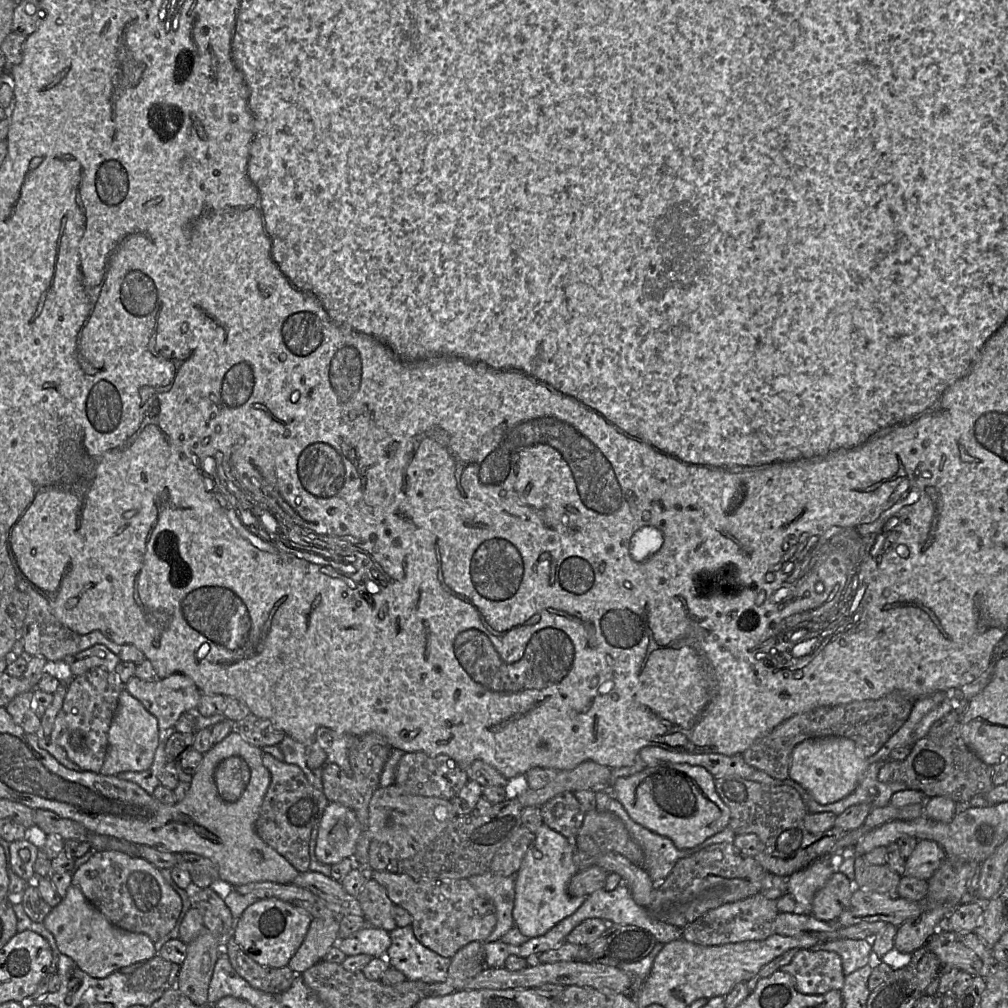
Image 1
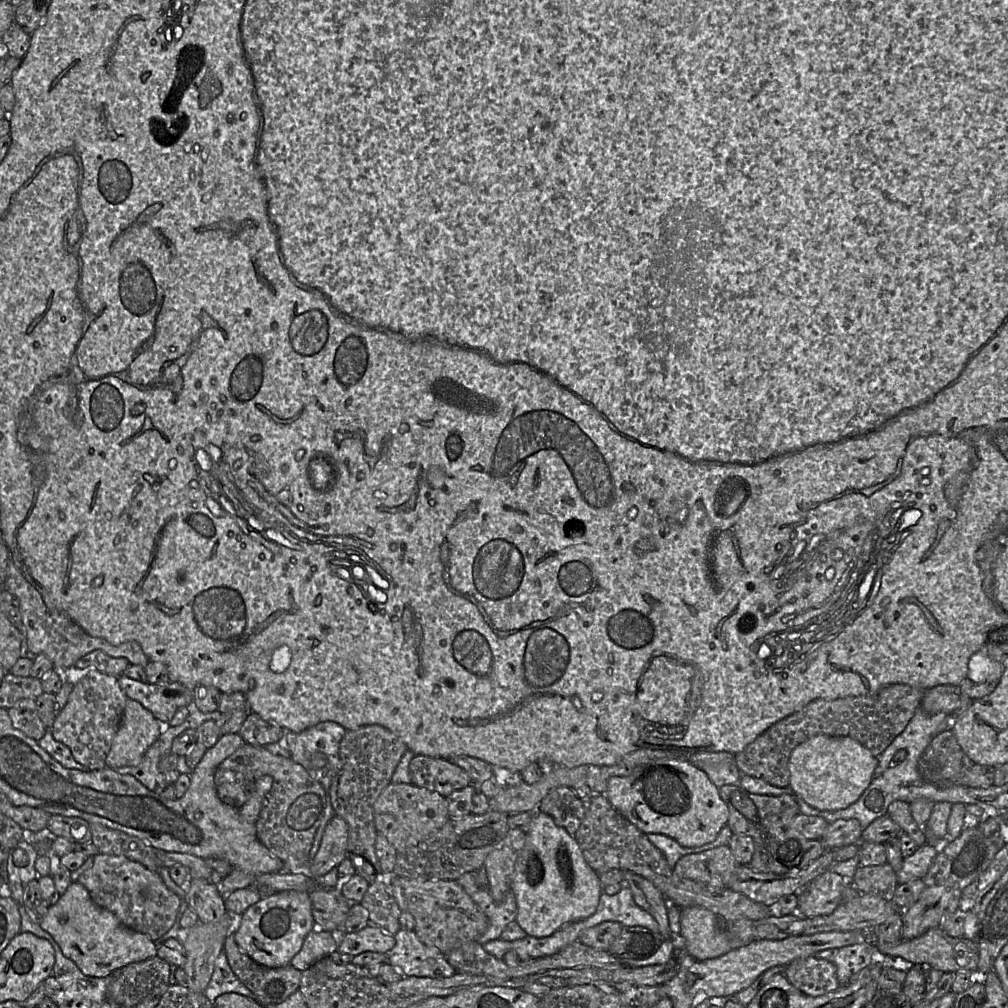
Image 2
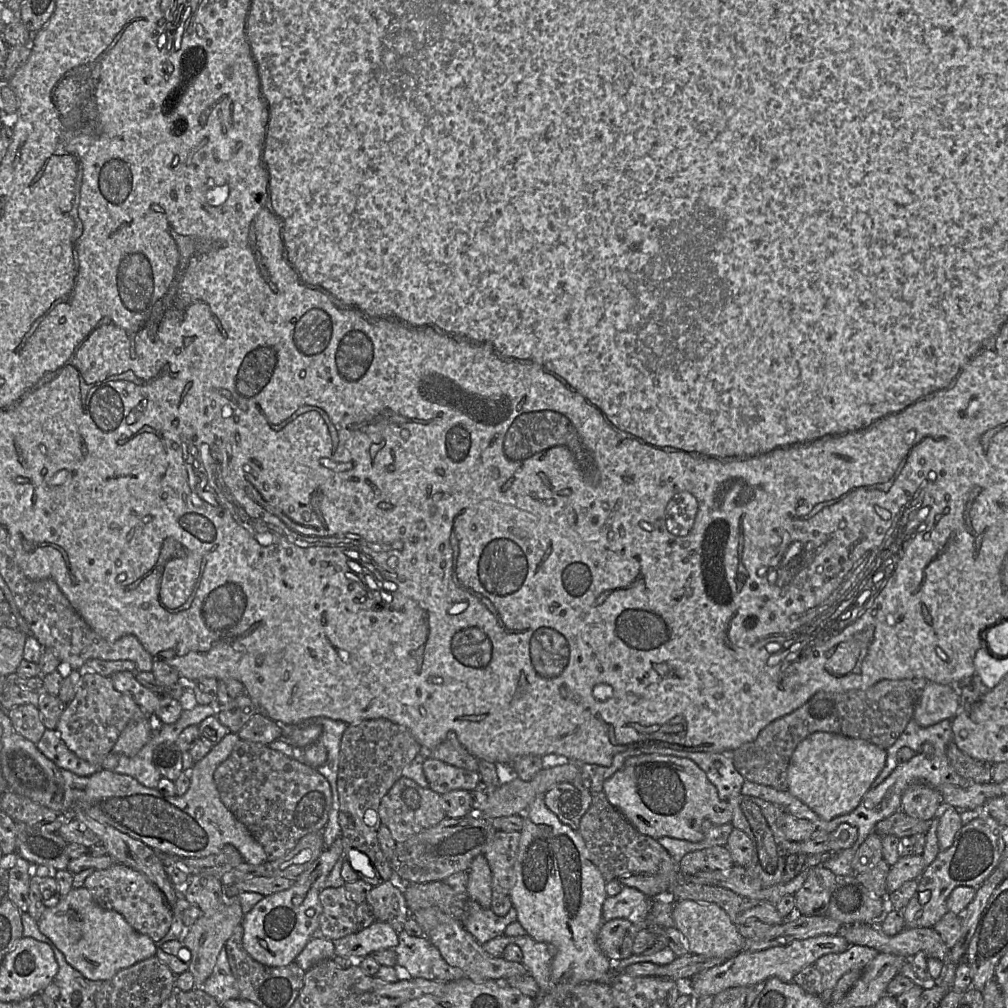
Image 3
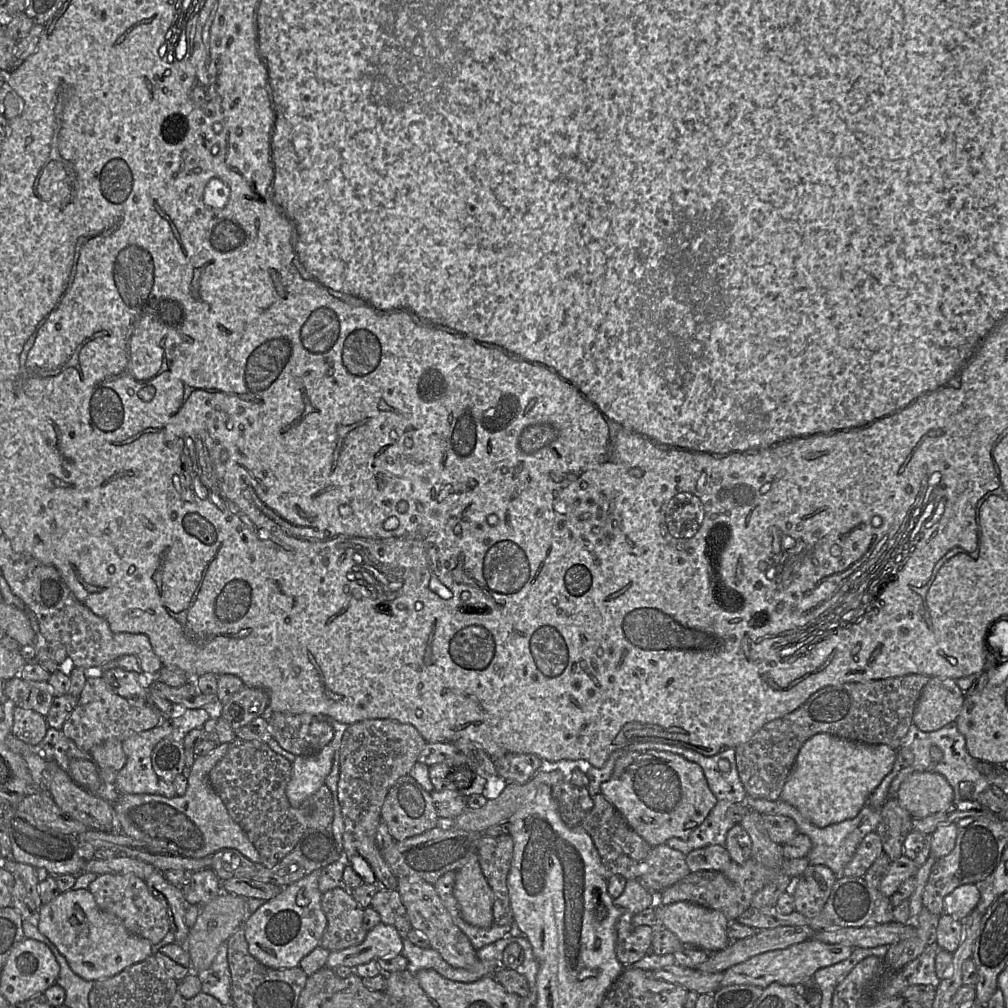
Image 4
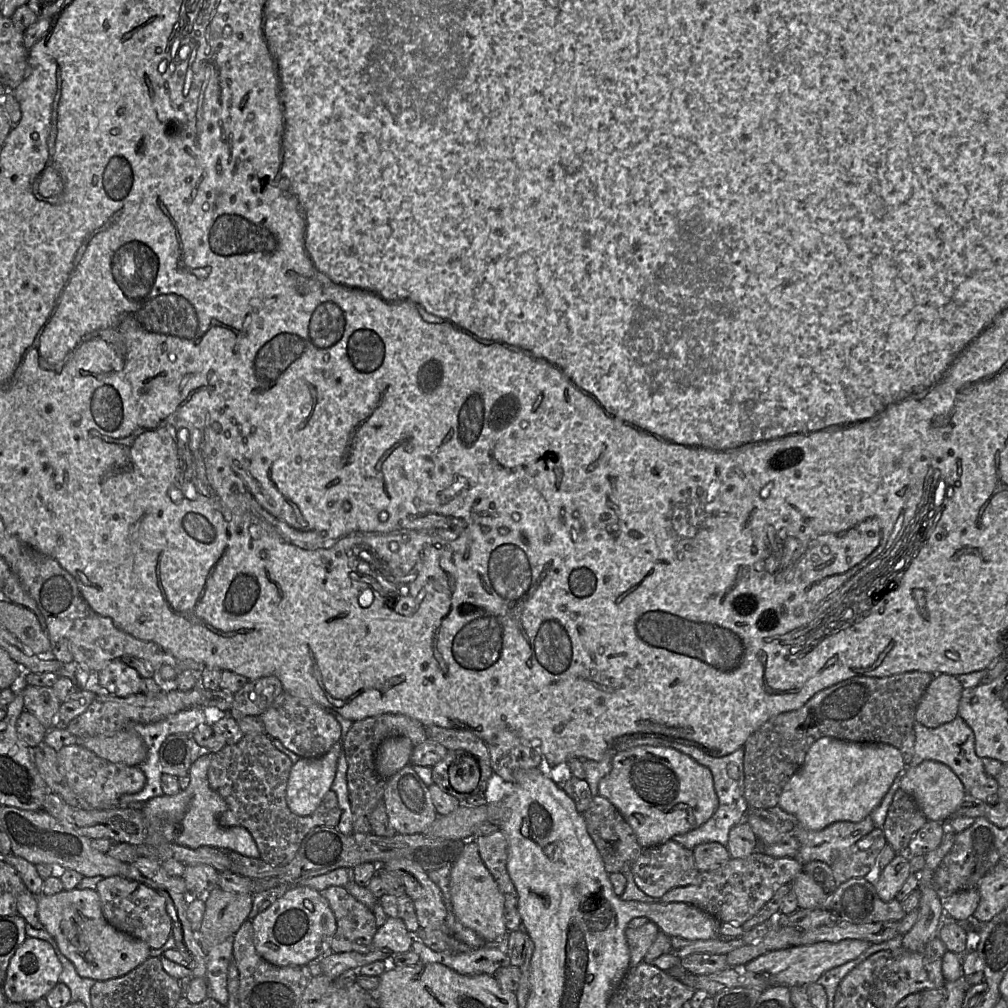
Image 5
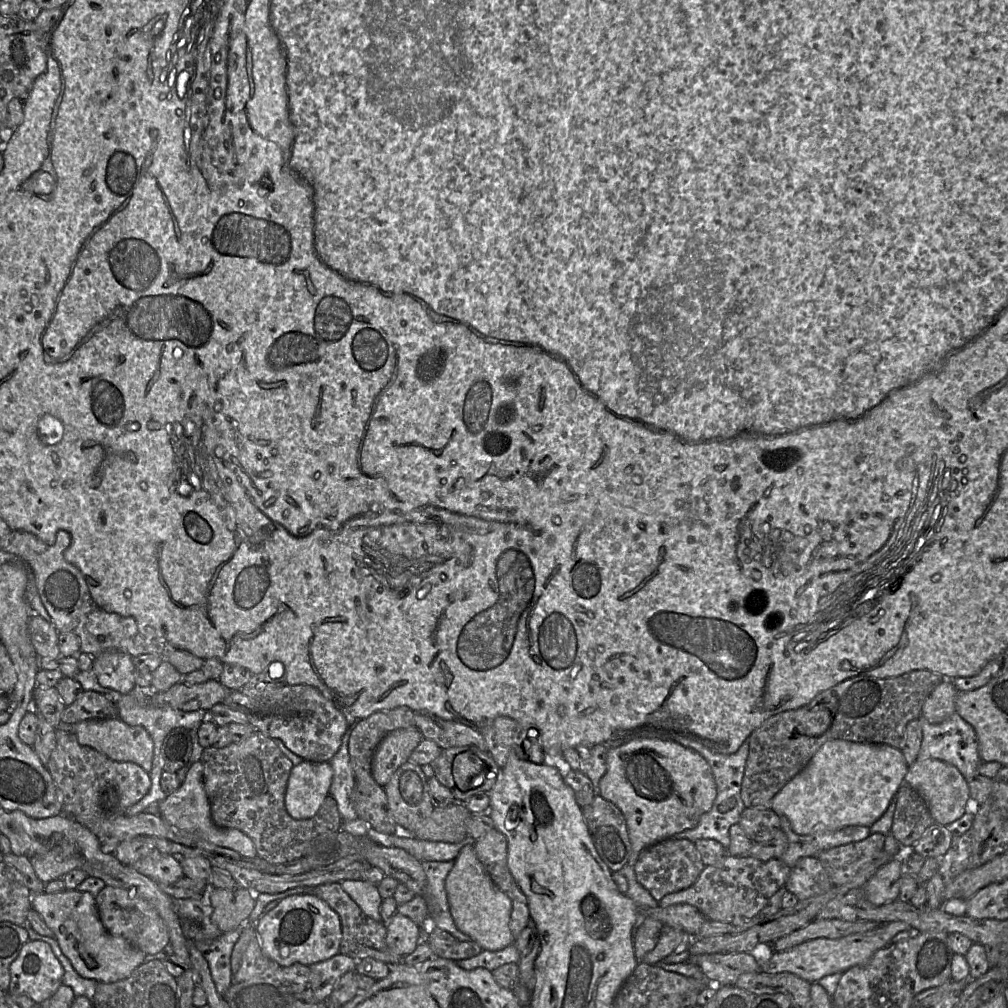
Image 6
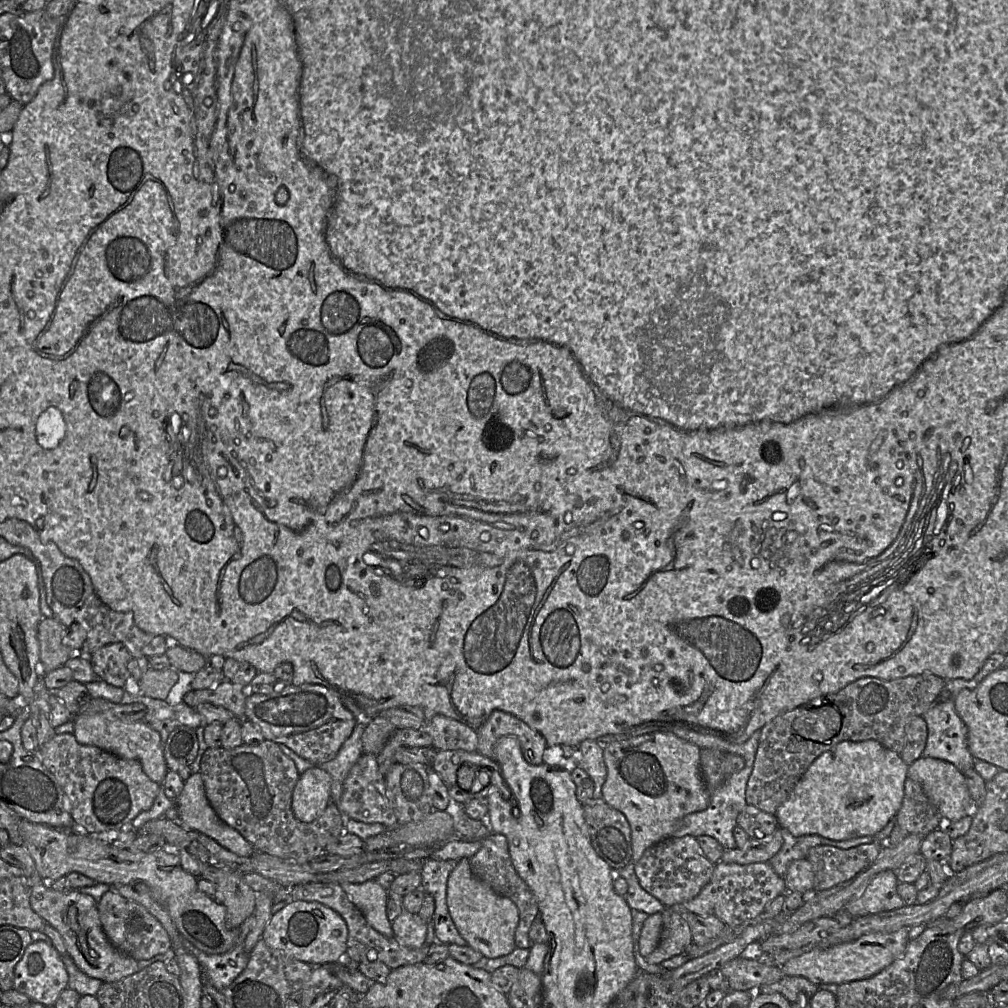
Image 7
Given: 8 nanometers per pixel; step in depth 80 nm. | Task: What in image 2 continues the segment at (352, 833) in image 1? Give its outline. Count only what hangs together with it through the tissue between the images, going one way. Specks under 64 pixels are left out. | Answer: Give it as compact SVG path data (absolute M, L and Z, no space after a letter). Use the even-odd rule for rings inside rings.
M334 815L325 827L318 852L309 863L309 876L316 880L337 867L349 856L347 844L347 824Z

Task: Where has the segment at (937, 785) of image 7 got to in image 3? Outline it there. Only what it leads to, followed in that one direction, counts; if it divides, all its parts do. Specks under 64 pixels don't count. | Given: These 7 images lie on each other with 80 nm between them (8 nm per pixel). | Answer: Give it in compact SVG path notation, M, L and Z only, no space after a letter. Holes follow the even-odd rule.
M913 784L902 795L901 810L919 820L932 820L943 808L941 793L928 785Z

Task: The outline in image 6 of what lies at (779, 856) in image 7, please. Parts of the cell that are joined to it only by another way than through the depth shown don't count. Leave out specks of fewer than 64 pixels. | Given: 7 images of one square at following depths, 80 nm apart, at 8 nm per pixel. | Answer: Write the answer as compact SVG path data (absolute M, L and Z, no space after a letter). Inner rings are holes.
M779 815L779 820L781 830L786 834L788 838L788 847L780 859L790 868L792 868L802 858L817 857L817 855L824 850L862 841L871 834L870 827L847 826L836 831L826 831L808 835L799 835L793 831L789 820L784 815Z

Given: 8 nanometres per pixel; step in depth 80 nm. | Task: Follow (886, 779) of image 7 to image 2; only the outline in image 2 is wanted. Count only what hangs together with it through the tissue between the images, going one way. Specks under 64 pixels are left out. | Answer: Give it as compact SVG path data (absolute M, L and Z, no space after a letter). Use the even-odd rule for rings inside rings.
M818 734L796 746L789 758L790 784L795 794L818 810L836 811L855 803L874 777L878 757L848 736Z

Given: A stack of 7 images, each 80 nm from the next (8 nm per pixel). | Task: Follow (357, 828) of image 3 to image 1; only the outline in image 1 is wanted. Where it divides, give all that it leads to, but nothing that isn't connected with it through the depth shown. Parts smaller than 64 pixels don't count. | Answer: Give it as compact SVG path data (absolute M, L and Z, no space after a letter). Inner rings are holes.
M375 732L365 733L356 736L354 743L349 749L349 762L352 769L351 777L348 777L335 763L325 764L322 770L321 779L325 797L329 802L336 802L351 809L361 825L361 834L358 838L352 859L355 866L364 872L370 870L368 850L371 839L368 837L367 831L369 818L368 806L374 791L380 786L380 775L391 751L392 747L382 735Z

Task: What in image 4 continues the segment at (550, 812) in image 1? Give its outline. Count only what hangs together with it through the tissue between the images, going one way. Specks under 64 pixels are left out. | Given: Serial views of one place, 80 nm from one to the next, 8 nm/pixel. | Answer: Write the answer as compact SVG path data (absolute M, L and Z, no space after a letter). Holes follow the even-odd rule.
M569 781L550 787L563 823L568 827L581 825L593 806L593 798L589 795L588 788L575 786Z

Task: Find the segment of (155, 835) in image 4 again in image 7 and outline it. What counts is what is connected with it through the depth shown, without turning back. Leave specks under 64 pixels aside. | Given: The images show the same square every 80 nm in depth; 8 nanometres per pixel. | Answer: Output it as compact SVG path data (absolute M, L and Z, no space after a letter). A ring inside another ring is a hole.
M200 772L192 773L184 782L182 792L174 800L174 806L167 811L166 817L171 820L178 820L182 826L189 830L194 830L210 837L219 845L238 856L249 857L255 853L253 846L236 829L218 817L206 797L205 786Z

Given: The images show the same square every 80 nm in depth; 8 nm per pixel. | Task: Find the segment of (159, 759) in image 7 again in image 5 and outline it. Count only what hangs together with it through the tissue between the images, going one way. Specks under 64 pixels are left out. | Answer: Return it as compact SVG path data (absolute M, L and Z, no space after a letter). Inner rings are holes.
M126 729L112 736L77 737L76 743L112 763L138 766L147 756L147 747L135 731Z

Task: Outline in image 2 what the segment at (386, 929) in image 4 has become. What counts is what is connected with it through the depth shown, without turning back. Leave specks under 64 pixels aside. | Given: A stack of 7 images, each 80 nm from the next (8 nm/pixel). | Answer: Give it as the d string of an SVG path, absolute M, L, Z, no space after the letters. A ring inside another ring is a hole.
M368 924L358 932L341 933L340 931L337 934L339 938L337 951L353 957L363 952L387 954L395 945L393 935L373 924Z

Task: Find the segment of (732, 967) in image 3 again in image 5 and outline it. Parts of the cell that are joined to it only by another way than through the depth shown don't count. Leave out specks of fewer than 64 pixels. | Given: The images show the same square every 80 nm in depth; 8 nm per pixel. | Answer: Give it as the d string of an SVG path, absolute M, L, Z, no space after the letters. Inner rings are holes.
M846 939L837 943L817 942L809 945L793 946L761 955L748 962L742 969L767 976L771 985L806 987L811 983L816 983L828 970L856 959L870 946L869 942L858 939Z

